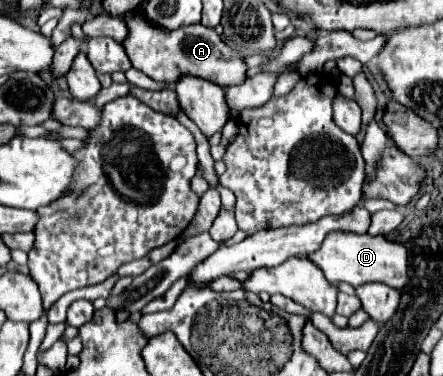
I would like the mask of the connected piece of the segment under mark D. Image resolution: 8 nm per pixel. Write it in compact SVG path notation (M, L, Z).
M331 232L323 246L309 256L309 260L313 260L333 284L349 282L355 288L367 282L381 282L391 288L403 288L407 284L407 248L399 242L387 240L385 236Z

